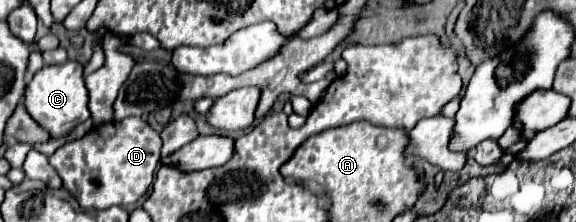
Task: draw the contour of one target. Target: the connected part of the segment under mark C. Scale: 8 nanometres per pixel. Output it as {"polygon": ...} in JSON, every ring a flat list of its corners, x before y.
{"polygon":[[67,60,59,66,43,66,27,84,25,108,31,118,49,132,51,138,63,138,73,132,81,122,89,120,83,66,77,60]]}

